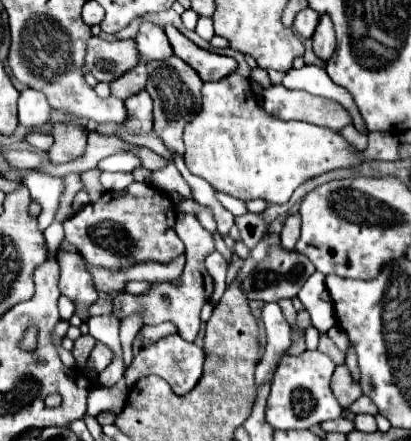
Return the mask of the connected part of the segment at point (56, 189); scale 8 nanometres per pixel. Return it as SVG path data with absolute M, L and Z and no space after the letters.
M25 171L23 183L27 183L31 197L35 197L43 207L43 215L39 217L39 229L43 233L51 225L55 211L59 207L59 197L63 195L63 179L39 171Z

